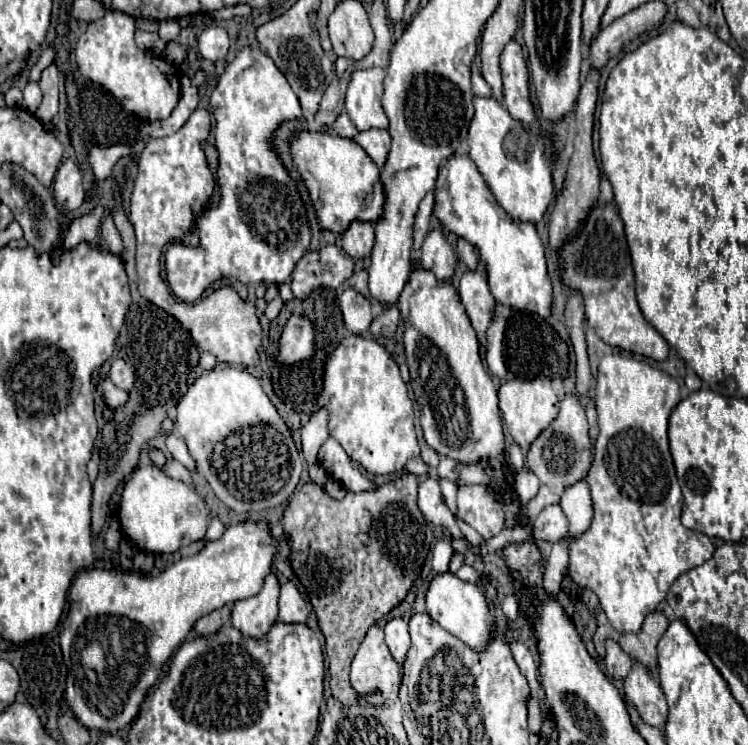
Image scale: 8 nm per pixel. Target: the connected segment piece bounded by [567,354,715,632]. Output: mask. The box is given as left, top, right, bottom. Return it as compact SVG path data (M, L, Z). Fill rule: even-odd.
M609 354L601 358L595 394L599 436L595 444L595 460L587 474L593 502L593 520L587 532L569 542L567 568L569 576L581 588L589 588L599 596L599 602L615 630L639 632L645 616L665 600L671 584L681 574L709 560L715 552L715 544L707 534L689 530L679 520L683 494L679 490L667 442L667 420L671 410L681 400L677 380L634 355Z

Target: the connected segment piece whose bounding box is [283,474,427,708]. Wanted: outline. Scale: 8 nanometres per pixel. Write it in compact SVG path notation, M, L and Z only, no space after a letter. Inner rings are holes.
M405 474L393 482L381 484L375 490L365 492L349 492L343 500L331 498L325 488L315 482L303 484L293 492L291 502L283 514L283 532L291 544L291 562L297 578L305 586L311 604L315 608L319 628L325 636L325 652L329 660L329 684L331 694L341 704L353 706L355 703L381 708L385 699L380 692L359 696L349 684L349 666L367 634L367 628L379 622L391 608L395 608L411 588L419 564L427 556L425 544L425 518L417 506L417 476Z

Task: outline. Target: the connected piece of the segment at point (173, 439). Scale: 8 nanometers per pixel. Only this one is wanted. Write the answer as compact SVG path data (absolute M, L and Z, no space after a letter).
M173 432L171 436L167 436L167 450L169 450L171 456L173 456L175 460L179 460L187 470L195 470L195 460L191 458L191 454L189 454L189 450L187 450L183 438L181 438L177 432Z

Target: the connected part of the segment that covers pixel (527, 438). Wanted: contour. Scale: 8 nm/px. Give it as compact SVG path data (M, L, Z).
M541 376L535 380L519 380L513 377L507 382L503 382L499 388L499 408L503 412L507 432L513 436L513 440L521 448L529 448L529 444L535 440L535 436L539 436L539 432L543 432L543 428L547 428L547 424L551 424L551 420L555 420L555 416L559 412L559 400L551 388L549 378Z

